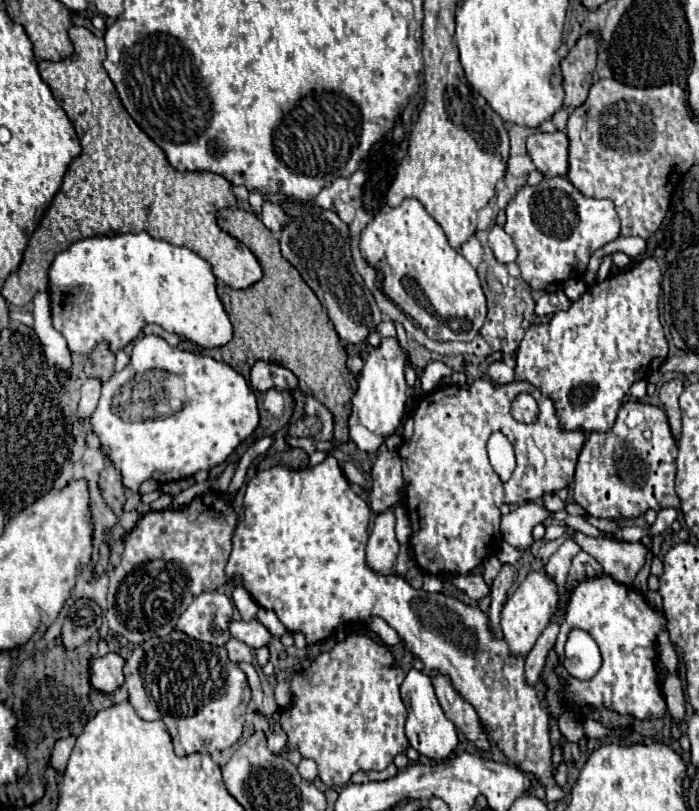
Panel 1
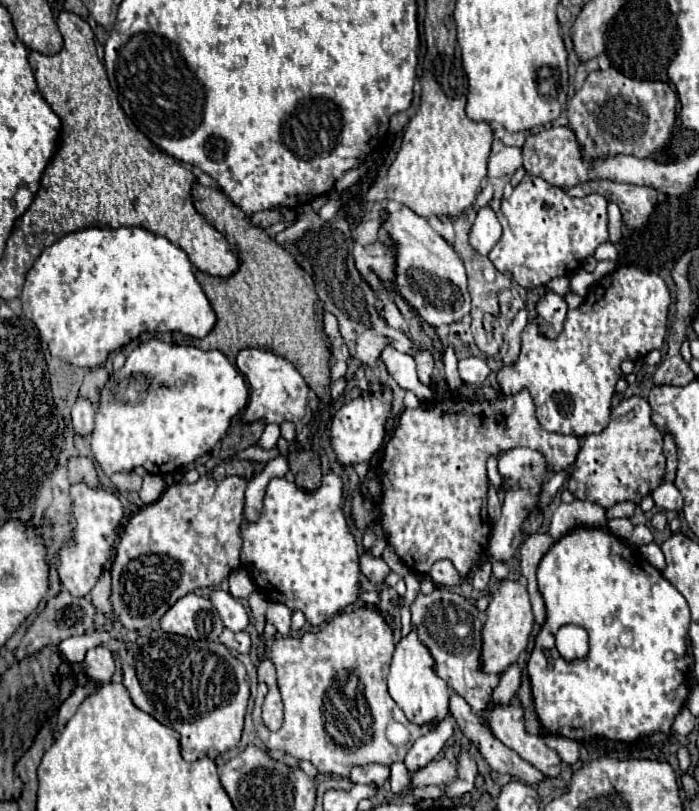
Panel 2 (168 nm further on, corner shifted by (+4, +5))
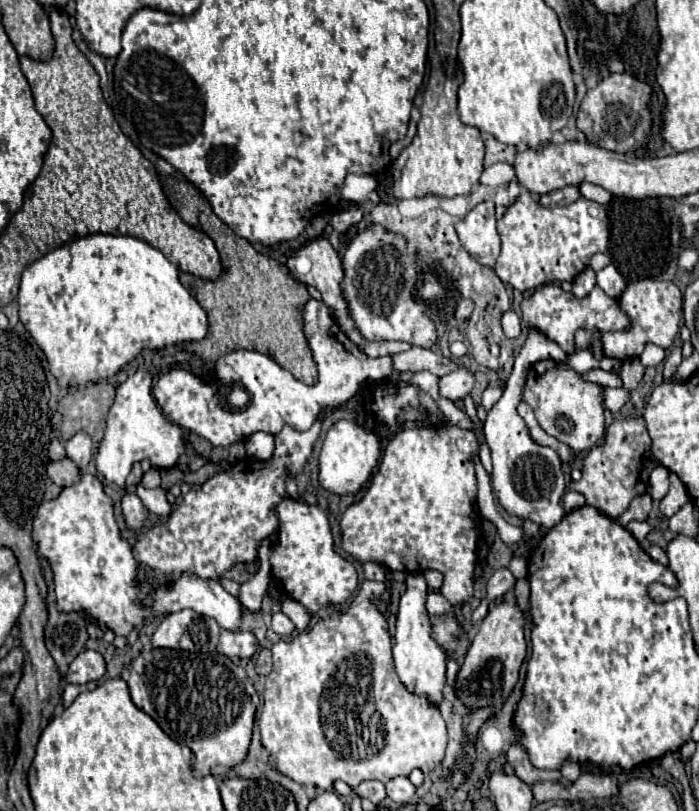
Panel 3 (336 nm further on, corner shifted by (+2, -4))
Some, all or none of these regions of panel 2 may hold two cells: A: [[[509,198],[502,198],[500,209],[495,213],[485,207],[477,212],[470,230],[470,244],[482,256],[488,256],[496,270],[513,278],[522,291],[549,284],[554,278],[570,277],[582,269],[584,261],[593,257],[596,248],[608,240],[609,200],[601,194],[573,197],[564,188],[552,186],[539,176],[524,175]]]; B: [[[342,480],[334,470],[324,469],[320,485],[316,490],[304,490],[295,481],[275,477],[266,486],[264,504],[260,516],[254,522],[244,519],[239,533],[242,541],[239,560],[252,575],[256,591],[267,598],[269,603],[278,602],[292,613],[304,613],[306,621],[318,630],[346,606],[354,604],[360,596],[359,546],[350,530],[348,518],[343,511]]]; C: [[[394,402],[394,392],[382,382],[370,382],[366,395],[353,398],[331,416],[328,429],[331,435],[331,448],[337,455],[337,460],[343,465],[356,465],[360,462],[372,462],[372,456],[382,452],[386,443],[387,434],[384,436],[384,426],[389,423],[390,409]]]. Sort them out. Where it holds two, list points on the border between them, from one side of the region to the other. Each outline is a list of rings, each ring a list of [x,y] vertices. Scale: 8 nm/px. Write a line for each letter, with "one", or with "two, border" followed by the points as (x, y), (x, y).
A: two, border (496, 213), (495, 215), (502, 232), (499, 240), (488, 255)
B: one
C: one

